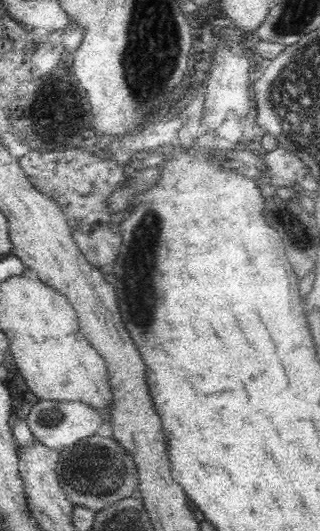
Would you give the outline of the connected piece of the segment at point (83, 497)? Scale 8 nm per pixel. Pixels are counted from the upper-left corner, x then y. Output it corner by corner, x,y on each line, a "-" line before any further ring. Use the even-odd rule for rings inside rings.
93,434
84,440
60,451
56,474
69,502
75,506
85,506
91,512
101,512
117,501
135,496
138,489
138,469
133,458
112,436

